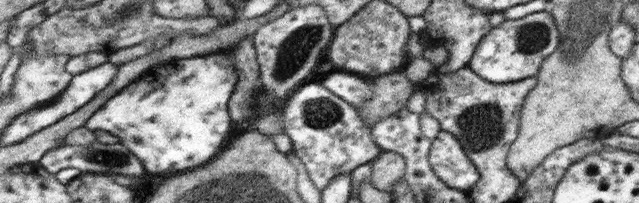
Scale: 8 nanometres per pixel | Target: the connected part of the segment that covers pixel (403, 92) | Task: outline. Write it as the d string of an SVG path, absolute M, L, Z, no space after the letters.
M392 72L373 78L374 95L359 110L365 124L372 128L381 119L386 119L407 107L409 97L416 85L407 79L404 72Z

